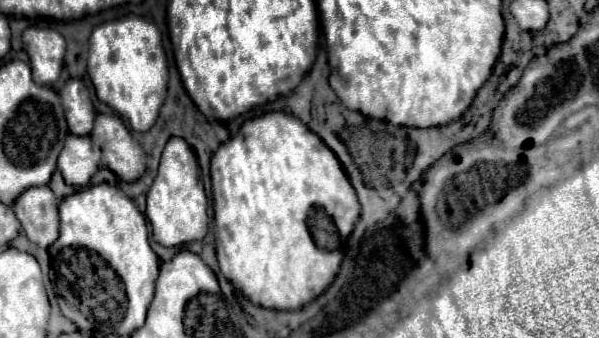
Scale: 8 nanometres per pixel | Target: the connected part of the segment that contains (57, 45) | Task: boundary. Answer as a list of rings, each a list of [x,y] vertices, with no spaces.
[[[27,27],[23,31],[23,45],[35,83],[51,85],[57,81],[65,57],[65,39],[55,29]]]

